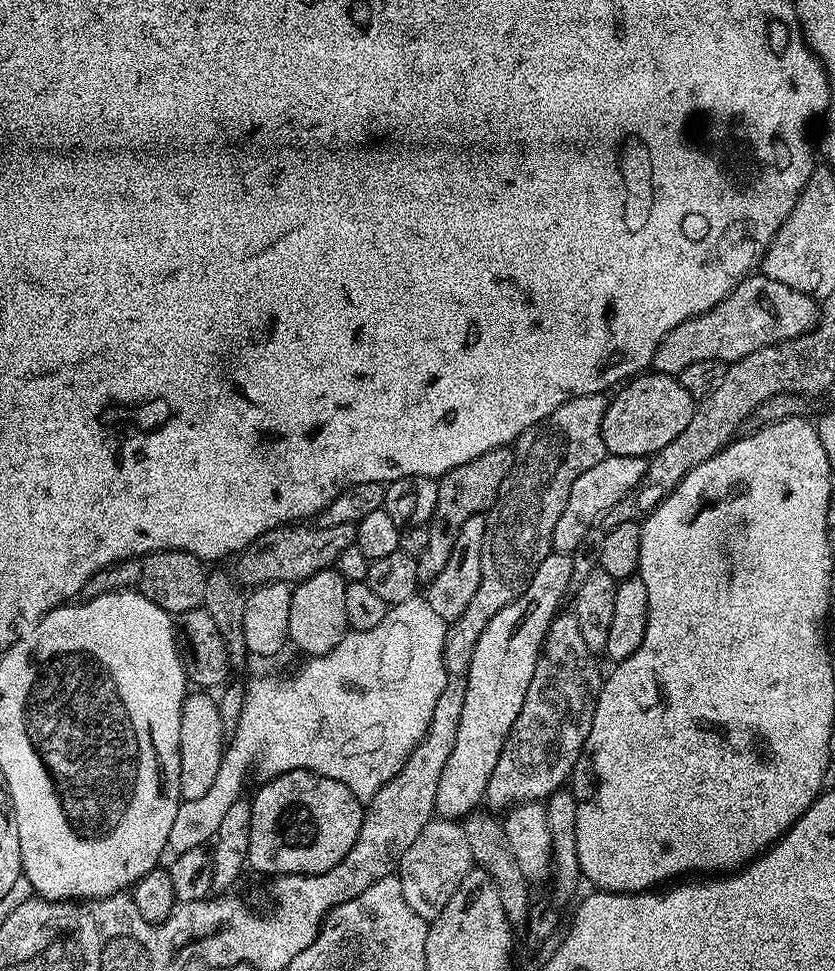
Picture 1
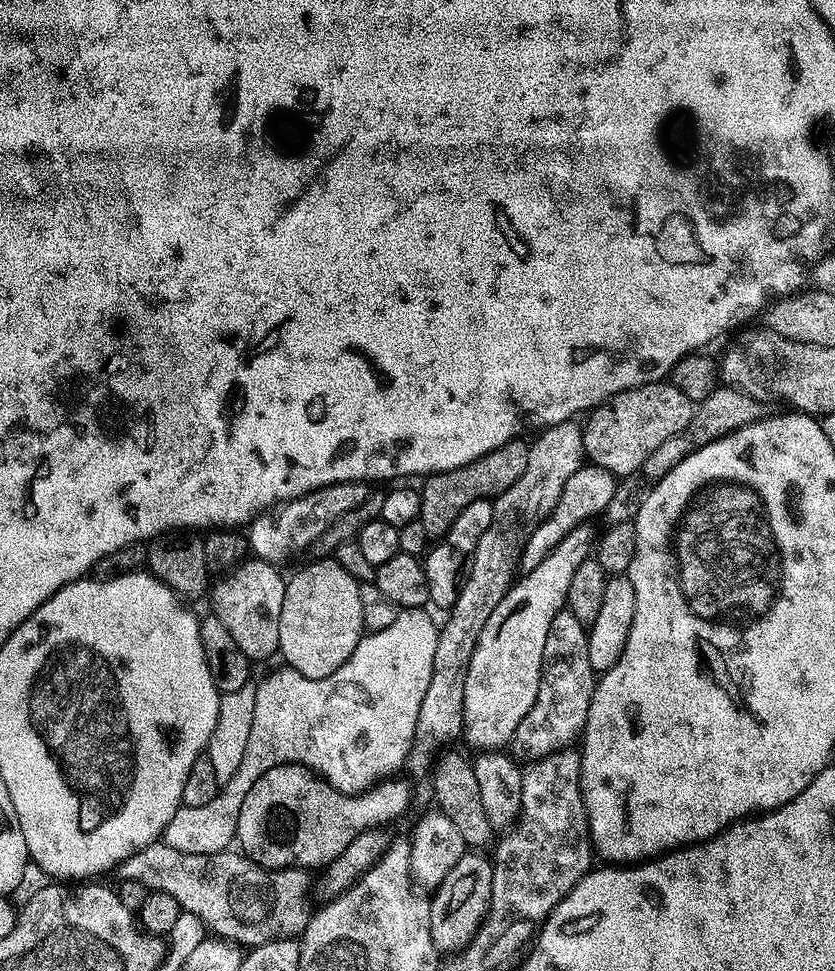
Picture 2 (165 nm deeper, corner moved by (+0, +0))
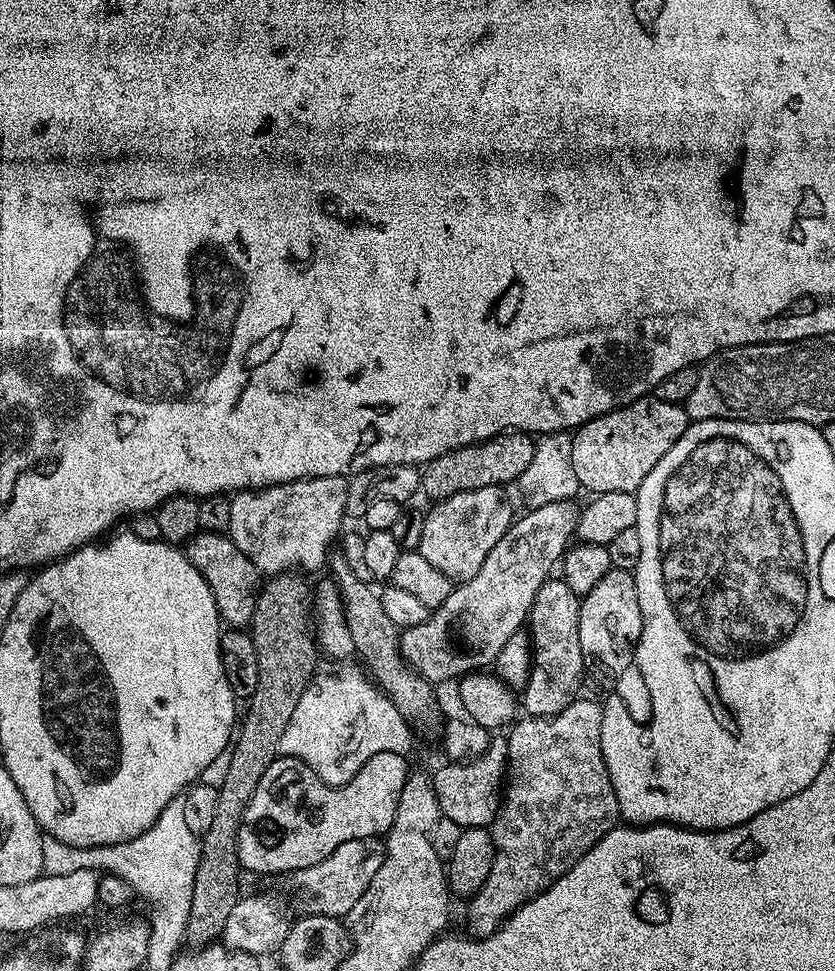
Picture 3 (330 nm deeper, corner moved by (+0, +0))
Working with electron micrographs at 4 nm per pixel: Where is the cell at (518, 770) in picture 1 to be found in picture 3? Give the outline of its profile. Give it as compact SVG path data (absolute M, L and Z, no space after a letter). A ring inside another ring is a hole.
M549 578L534 594L526 621L526 635L532 645L532 669L522 689L522 708L529 717L553 716L577 699L586 661L578 642L578 614L581 597L566 586L563 578Z

